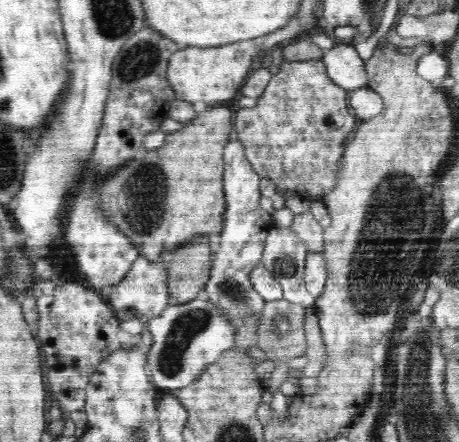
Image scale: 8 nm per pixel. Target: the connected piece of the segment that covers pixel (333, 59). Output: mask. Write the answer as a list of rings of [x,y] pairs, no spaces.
[[[343,42],[324,52],[322,58],[327,76],[348,90],[367,86],[367,71],[353,43]]]

